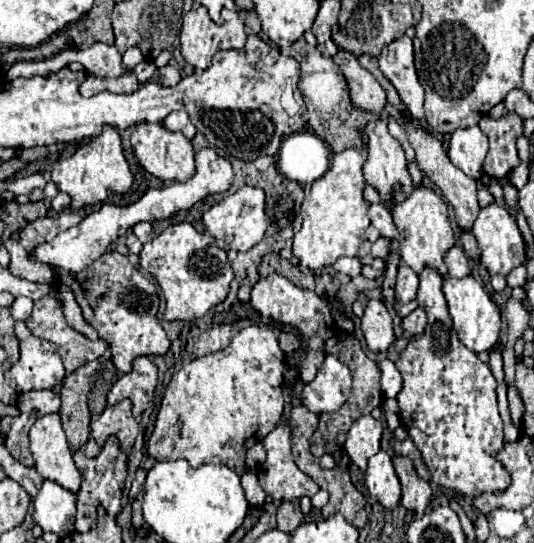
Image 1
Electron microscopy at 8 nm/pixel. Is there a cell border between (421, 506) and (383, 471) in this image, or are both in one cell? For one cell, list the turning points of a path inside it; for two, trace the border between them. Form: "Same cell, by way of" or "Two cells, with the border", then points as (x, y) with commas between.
Two cells, with the border (392, 457), (395, 472), (397, 473), (397, 476), (399, 477), (402, 486), (402, 498), (400, 501), (400, 505)

